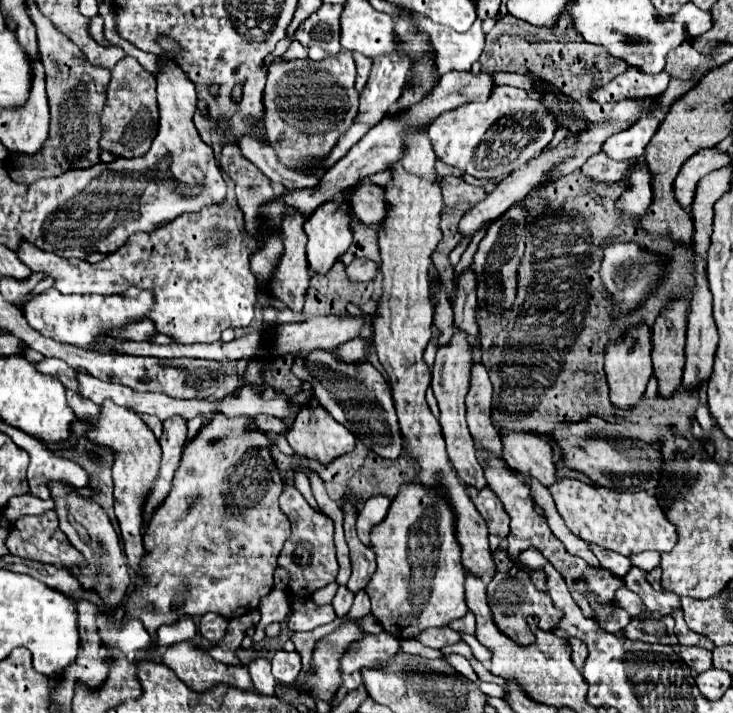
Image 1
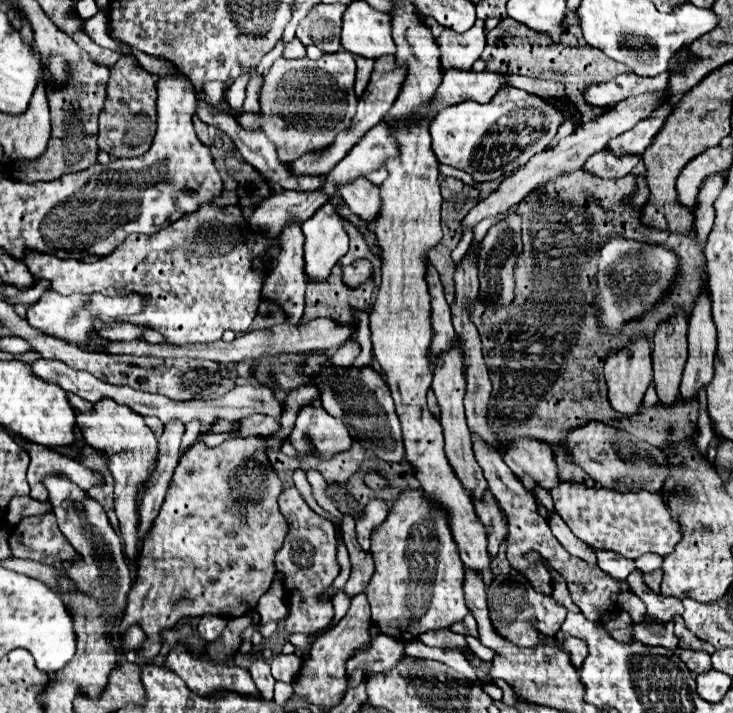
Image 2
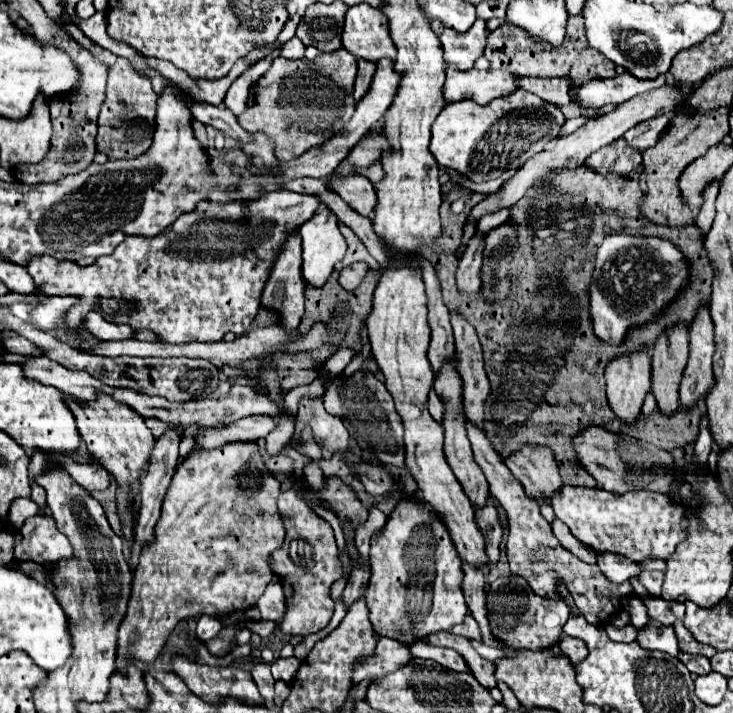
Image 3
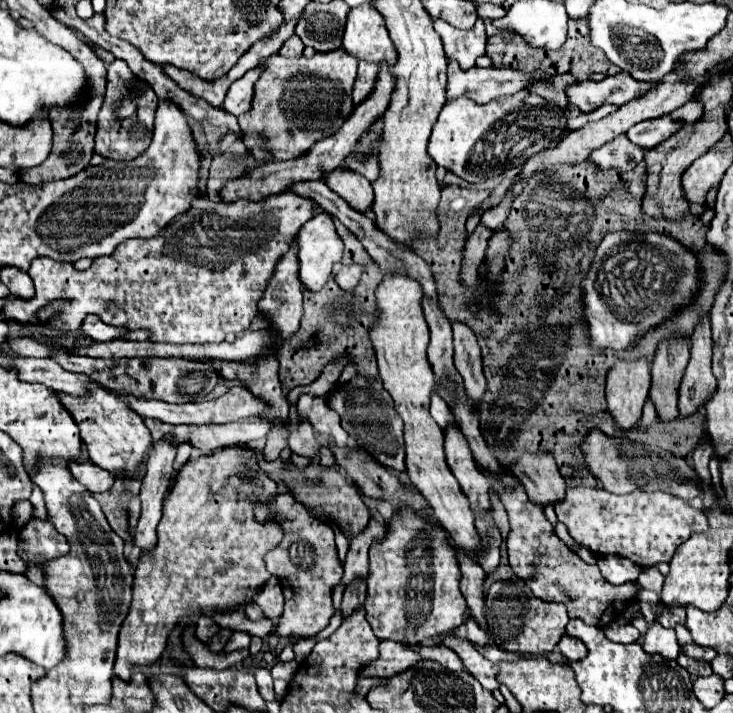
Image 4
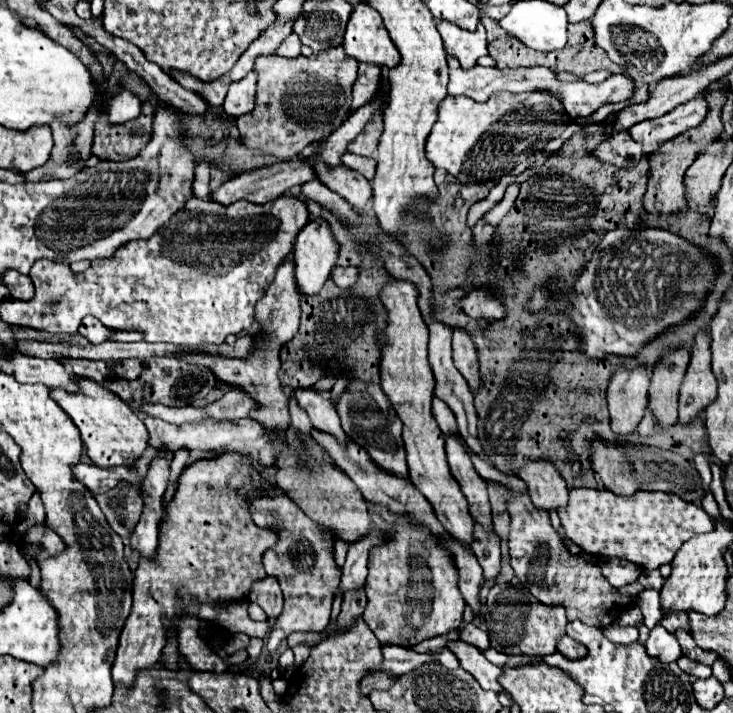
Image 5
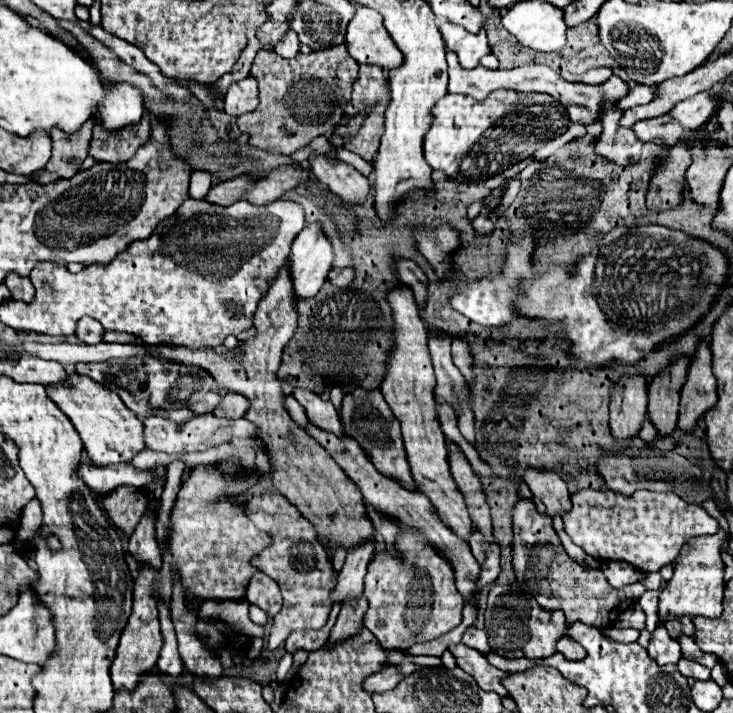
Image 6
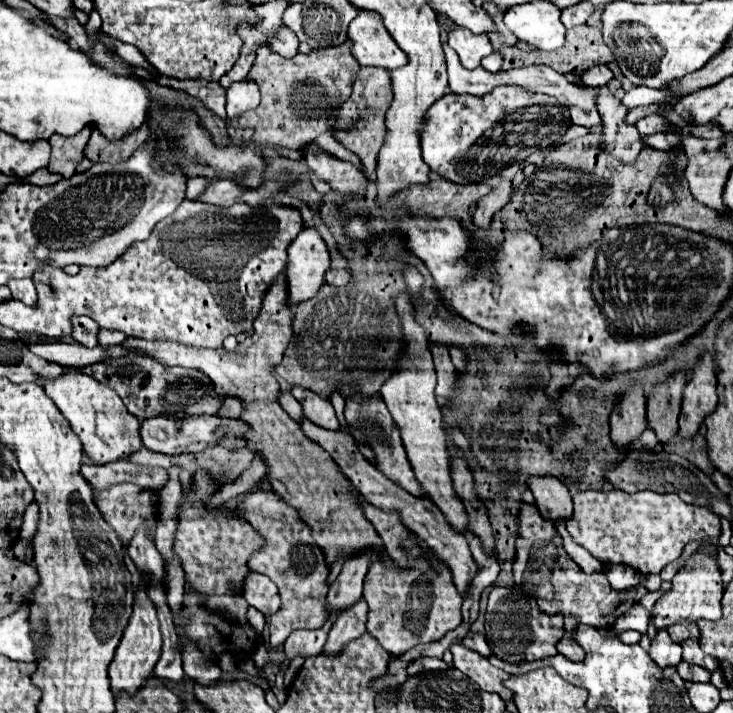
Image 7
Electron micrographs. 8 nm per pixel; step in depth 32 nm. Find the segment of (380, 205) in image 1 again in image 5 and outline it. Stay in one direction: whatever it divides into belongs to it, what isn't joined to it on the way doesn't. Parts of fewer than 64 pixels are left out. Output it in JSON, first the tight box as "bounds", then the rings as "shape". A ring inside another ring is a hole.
{"bounds":[316,162,372,208],"shape":[[[318,162],[316,164],[316,174],[332,192],[340,194],[354,208],[366,206],[366,202],[372,198],[370,182],[360,172],[350,170],[348,166],[328,168],[322,162]]]}

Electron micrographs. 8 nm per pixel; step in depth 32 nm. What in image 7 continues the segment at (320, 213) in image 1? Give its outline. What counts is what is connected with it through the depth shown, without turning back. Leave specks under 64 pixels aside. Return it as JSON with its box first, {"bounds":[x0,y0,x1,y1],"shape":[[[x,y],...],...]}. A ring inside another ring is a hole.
{"bounds":[286,228,332,304],"shape":[[[316,228],[302,230],[296,236],[296,240],[290,244],[290,248],[288,248],[288,270],[286,270],[286,278],[288,278],[288,302],[298,304],[302,300],[314,298],[316,292],[320,290],[320,286],[324,284],[324,274],[330,270],[330,262],[332,262],[330,248],[322,240],[318,230]]]}

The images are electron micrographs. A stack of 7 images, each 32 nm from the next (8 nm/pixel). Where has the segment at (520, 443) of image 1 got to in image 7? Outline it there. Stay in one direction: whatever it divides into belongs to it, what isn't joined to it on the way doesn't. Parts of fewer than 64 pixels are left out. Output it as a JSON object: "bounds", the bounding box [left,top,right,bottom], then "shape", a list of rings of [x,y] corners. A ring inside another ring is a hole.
{"bounds":[528,476,572,520],"shape":[[[530,476],[528,488],[534,494],[536,508],[544,518],[566,520],[572,514],[572,496],[562,480],[556,476]]]}

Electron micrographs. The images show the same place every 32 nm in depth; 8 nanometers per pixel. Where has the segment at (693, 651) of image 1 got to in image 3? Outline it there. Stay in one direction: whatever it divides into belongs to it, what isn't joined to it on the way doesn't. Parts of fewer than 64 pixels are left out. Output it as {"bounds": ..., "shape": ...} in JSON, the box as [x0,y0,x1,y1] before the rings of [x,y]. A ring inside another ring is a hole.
{"bounds":[678,652,710,674],"shape":[[[678,652],[678,660],[686,664],[686,668],[694,674],[706,674],[710,672],[710,660],[706,656],[688,656],[688,652]]]}

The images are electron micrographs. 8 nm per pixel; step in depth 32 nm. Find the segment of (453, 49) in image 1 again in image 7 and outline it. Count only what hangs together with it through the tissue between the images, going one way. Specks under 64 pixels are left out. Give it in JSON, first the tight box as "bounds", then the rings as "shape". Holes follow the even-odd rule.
{"bounds":[446,26,492,70],"shape":[[[460,26],[448,28],[446,34],[448,34],[448,40],[446,40],[448,46],[456,50],[462,66],[468,70],[478,68],[480,60],[492,52],[492,46],[486,34],[472,34]]]}

